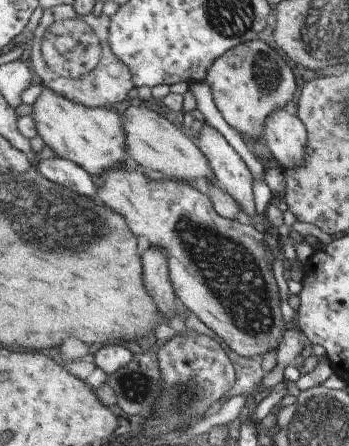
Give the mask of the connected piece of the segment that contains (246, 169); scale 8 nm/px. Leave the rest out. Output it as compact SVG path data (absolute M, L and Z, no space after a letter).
M207 124L202 128L199 147L215 170L216 181L240 203L245 217L258 214L254 198L254 174L238 150L218 129Z

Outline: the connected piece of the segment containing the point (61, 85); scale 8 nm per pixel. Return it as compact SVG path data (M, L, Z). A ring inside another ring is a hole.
M60 4L60 6L44 10L30 41L34 70L46 87L52 88L53 91L63 94L77 103L85 104L87 107L120 104L129 98L130 92L137 87L137 84L132 69L114 52L111 44L112 16L104 13L96 16L92 11L90 14L80 17L74 6L75 4Z

